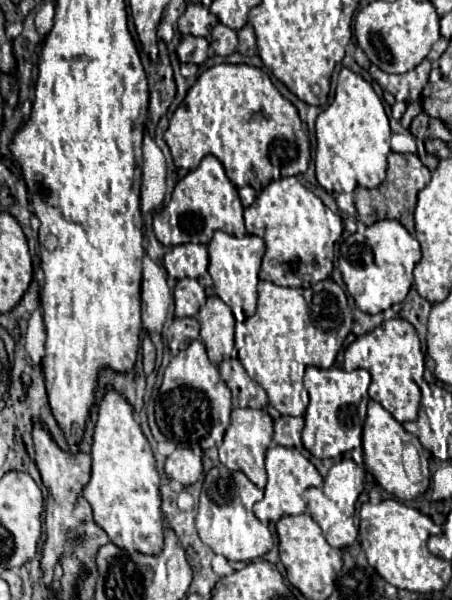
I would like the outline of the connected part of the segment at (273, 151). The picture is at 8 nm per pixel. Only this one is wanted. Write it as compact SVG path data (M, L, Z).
M218 64L204 70L170 118L164 140L170 148L176 168L194 170L204 156L212 154L224 164L234 186L252 186L256 192L272 182L272 168L278 168L282 176L282 170L290 166L290 176L298 176L306 172L310 164L310 138L302 128L296 106L278 92L266 72L248 64Z

